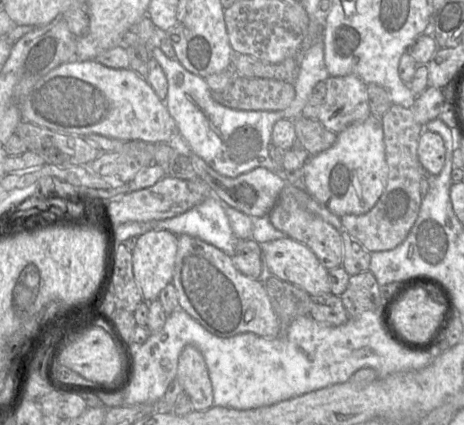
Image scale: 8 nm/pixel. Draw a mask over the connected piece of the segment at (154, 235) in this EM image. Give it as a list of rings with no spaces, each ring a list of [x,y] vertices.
[[[150,230],[137,239],[132,251],[133,272],[146,302],[157,299],[161,290],[172,282],[177,237],[167,230]]]

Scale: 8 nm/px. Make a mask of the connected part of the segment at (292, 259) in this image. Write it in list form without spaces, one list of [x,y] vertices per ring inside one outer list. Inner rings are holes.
[[[280,238],[260,244],[266,270],[305,290],[310,296],[330,293],[328,270],[304,244]]]

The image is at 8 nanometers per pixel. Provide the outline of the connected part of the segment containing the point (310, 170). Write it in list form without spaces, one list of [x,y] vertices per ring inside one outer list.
[[[371,114],[366,120],[350,125],[337,134],[333,146],[311,156],[310,162],[304,168],[304,184],[308,193],[338,217],[345,214],[361,215],[367,213],[374,207],[385,189],[388,167],[380,118]]]

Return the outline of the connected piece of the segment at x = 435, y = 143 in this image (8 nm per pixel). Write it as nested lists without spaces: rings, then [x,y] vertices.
[[[428,130],[421,133],[417,155],[428,176],[436,176],[440,173],[444,166],[445,153],[444,142],[439,134]]]

